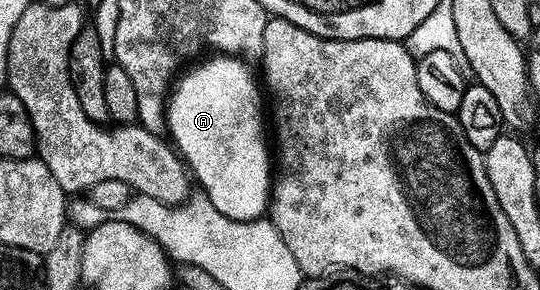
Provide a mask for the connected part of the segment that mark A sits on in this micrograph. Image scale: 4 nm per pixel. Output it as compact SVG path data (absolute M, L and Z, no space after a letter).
M228 54L203 57L177 75L165 103L165 129L193 181L202 185L201 193L216 212L237 222L261 219L267 213L272 189L272 150L266 147L267 131L266 134L262 131L263 91L256 74L254 79L253 72L246 66L249 65L243 59Z

